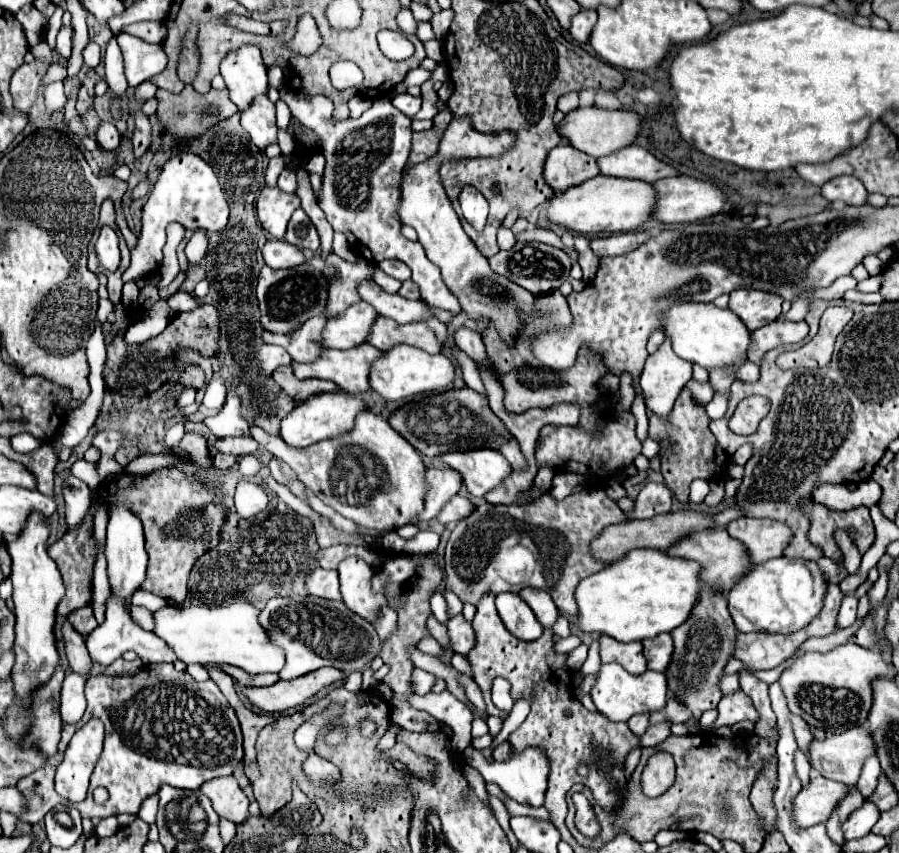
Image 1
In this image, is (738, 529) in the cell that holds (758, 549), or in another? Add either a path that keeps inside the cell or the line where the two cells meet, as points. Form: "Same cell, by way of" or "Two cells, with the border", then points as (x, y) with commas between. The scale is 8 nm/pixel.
Same cell, by way of (749, 538)

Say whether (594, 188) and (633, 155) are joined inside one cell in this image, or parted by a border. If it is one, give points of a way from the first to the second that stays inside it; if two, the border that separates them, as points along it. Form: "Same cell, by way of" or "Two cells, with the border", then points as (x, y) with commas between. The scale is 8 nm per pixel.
Two cells, with the border (600, 174), (613, 177), (640, 179), (643, 181), (648, 181), (649, 183), (653, 184)

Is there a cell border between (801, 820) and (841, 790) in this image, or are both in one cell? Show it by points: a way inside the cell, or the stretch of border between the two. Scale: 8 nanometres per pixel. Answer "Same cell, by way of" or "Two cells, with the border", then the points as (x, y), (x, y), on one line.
Same cell, by way of (820, 805)

